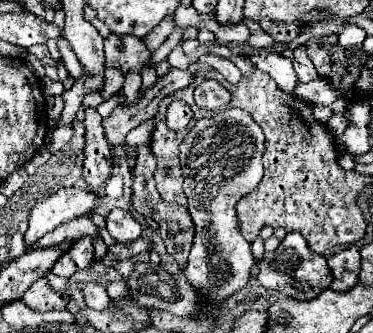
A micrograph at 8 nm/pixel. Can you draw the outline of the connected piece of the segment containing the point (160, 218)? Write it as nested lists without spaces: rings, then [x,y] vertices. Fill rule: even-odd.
[[[140,146],[138,148],[138,154],[136,154],[136,164],[134,164],[134,180],[132,180],[132,196],[130,196],[130,202],[132,202],[132,208],[134,212],[142,214],[144,218],[152,218],[154,222],[158,222],[160,226],[160,236],[162,236],[162,242],[168,250],[168,254],[174,256],[174,260],[178,264],[186,264],[188,260],[188,252],[192,248],[192,238],[194,238],[194,224],[192,224],[192,218],[188,214],[188,210],[180,204],[168,204],[164,202],[160,196],[158,196],[158,190],[156,190],[156,184],[154,181],[154,174],[156,171],[156,159],[151,152],[149,146]]]

